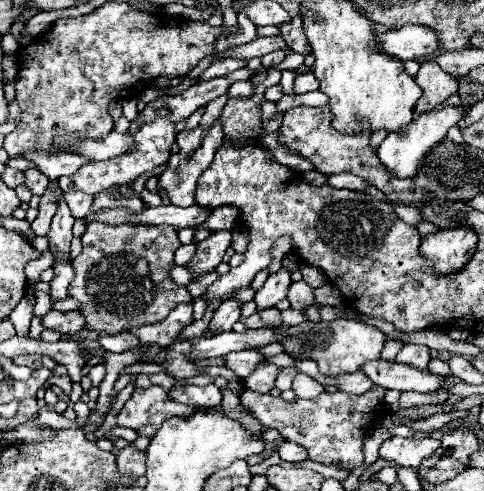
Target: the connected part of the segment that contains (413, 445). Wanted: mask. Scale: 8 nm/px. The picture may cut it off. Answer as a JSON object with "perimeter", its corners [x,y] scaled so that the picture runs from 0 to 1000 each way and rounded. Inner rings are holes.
{"perimeter":[[[812,888],[800,892],[787,912],[783,912],[783,933],[791,937],[808,937],[824,949],[845,949],[845,953],[862,953],[870,945],[870,937],[878,937],[878,929],[886,929],[886,921],[907,912],[907,896],[899,892],[829,892],[829,888]]]}

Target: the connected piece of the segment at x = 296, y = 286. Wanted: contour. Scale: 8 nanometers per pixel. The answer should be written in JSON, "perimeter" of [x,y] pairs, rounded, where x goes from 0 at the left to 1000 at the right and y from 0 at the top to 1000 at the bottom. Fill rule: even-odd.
{"perimeter":[[[618,570],[618,574],[605,574],[597,582],[597,595],[593,595],[593,611],[601,615],[601,627],[614,627],[614,631],[626,631],[626,627],[638,627],[643,619],[651,619],[651,603],[647,603],[647,587]]]}

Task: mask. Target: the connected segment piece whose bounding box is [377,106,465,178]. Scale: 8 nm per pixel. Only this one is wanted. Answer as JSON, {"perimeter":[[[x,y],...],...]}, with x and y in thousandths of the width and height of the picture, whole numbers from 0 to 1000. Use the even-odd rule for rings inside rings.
{"perimeter":[[[924,216],[915,224],[890,224],[878,228],[870,236],[857,236],[853,248],[845,253],[845,261],[837,261],[837,269],[820,269],[820,273],[800,273],[800,281],[791,285],[791,293],[779,305],[779,318],[787,326],[787,334],[816,358],[816,363],[853,363],[862,358],[862,350],[870,346],[870,334],[878,330],[882,314],[919,285],[924,265],[932,257],[940,257],[952,240],[957,240],[961,224],[944,220],[944,216]]]}

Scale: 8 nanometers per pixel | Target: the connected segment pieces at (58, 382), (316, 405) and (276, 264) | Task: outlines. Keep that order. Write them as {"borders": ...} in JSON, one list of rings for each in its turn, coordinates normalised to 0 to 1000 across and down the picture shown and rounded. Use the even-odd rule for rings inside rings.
{"borders":[[[[105,766],[93,786],[122,786],[138,807],[147,802],[147,770],[143,766]]],[[[775,786],[746,807],[717,798],[667,798],[643,815],[589,819],[581,811],[564,811],[560,802],[506,794],[498,802],[498,827],[519,839],[543,868],[568,872],[585,892],[630,908],[643,937],[676,949],[721,945],[721,953],[738,953],[750,945],[750,892],[775,868],[779,835],[795,827],[795,798],[800,794]]],[[[593,481],[576,485],[576,489],[564,497],[564,538],[552,546],[556,558],[576,554],[576,546],[581,546],[581,530],[585,530],[585,521],[597,513],[597,505],[601,505],[601,489],[597,489]]]]}

